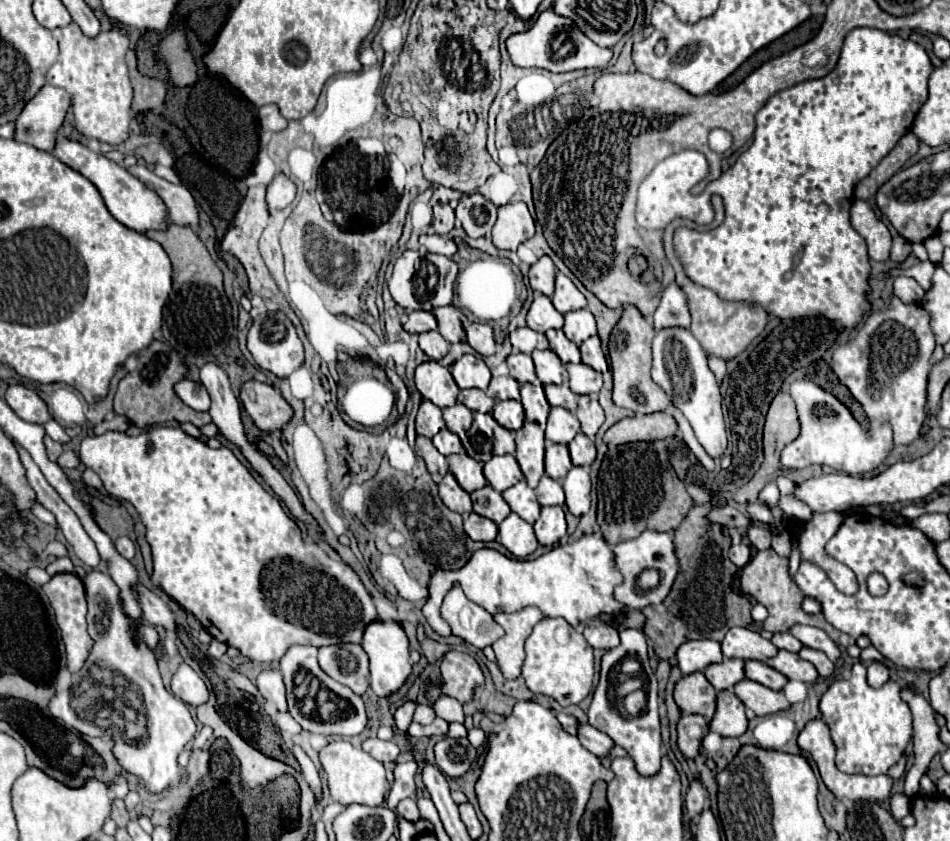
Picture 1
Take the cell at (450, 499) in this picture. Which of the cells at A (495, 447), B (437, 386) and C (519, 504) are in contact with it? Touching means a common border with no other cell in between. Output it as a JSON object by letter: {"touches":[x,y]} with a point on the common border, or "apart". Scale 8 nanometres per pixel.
{"A":"apart","B":"apart","C":"apart"}

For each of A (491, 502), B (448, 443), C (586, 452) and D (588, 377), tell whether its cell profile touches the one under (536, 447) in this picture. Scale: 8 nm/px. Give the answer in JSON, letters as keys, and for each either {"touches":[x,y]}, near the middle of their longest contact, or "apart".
{"A":"apart","B":"apart","C":"apart","D":"apart"}

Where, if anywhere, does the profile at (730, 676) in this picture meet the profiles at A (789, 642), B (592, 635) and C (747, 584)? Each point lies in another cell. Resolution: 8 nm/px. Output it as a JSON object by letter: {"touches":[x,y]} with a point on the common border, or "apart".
{"A":"apart","B":"apart","C":"apart"}

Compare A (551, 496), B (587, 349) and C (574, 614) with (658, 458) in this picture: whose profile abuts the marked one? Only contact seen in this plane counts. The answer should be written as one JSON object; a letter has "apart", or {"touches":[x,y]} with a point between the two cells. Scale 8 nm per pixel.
{"A":"apart","B":"apart","C":{"touches":[605,539]}}

